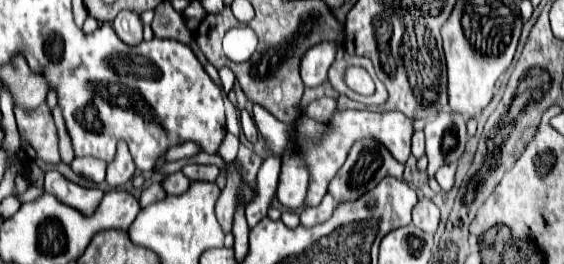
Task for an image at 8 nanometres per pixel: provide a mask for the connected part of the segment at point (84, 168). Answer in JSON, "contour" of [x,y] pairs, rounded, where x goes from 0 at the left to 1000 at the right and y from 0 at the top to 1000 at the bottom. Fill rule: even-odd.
{"contour":[[[144,595],[144,602],[126,610],[126,640],[144,670],[154,670],[168,693],[183,693],[190,617],[183,617],[179,602],[168,602],[168,595]]]}

